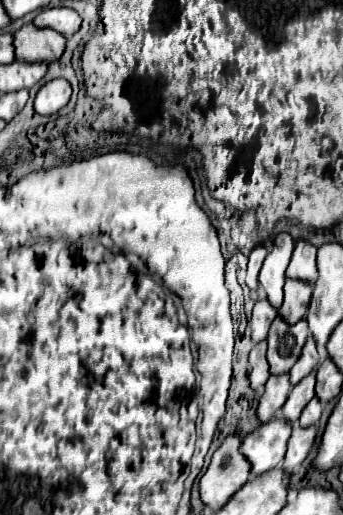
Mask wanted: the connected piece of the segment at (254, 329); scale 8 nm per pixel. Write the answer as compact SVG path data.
M261 296L253 308L253 316L251 316L251 340L253 342L261 342L267 338L269 326L275 320L277 310L269 304L269 300L265 296Z

